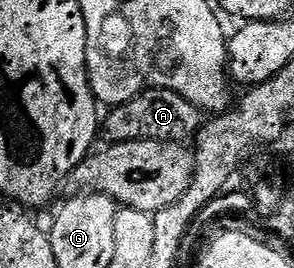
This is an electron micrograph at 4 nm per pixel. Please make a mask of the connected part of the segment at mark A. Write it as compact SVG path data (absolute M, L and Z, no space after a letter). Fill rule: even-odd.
M149 89L122 105L113 106L107 113L100 123L100 135L107 144L140 139L180 143L189 140L202 124L198 108L176 92L164 89Z

